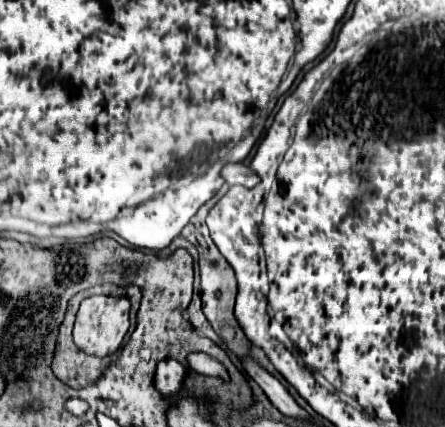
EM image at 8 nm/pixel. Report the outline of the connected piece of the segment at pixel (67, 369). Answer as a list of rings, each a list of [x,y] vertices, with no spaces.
[[[78,295],[68,301],[66,317],[58,329],[58,341],[56,341],[56,351],[52,359],[52,371],[54,375],[64,381],[66,385],[72,385],[76,389],[82,389],[96,381],[110,365],[110,359],[100,359],[90,357],[84,351],[76,349],[72,341],[72,323],[74,315],[78,309]]]

